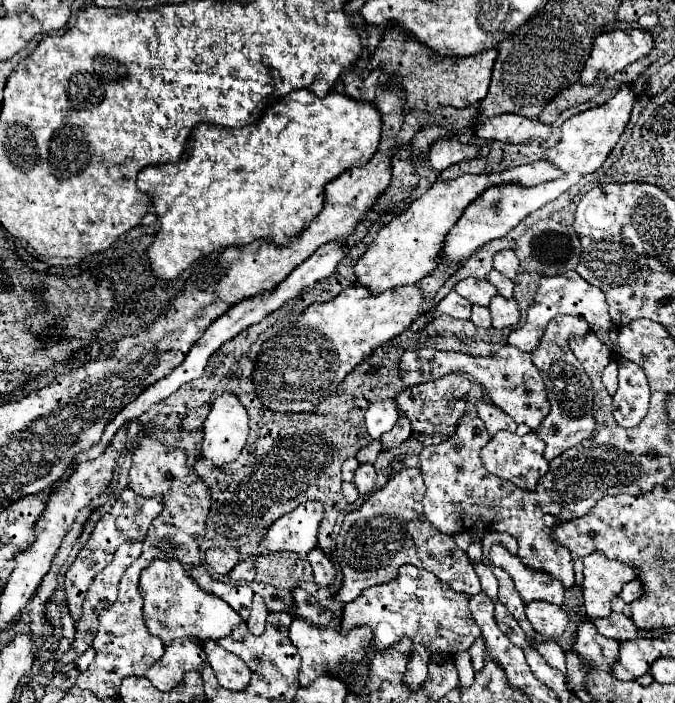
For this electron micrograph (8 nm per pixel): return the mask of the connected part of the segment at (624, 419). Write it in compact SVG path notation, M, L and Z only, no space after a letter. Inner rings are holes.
M619 359L619 389L613 395L613 417L621 427L635 427L647 415L649 385L643 369L633 361Z

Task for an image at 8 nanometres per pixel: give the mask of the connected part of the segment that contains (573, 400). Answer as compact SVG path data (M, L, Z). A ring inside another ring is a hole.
M559 315L547 325L545 335L541 337L537 349L531 351L533 365L537 365L541 369L541 375L543 375L545 387L547 387L547 399L551 403L549 415L543 419L543 423L535 431L539 435L539 439L545 443L543 457L547 461L553 461L563 451L567 451L567 449L579 445L583 439L591 437L591 433L595 429L591 381L589 381L585 369L579 365L577 357L571 355L571 351L567 349L567 337L587 335L587 333L589 333L589 325L583 319L571 317L571 315Z

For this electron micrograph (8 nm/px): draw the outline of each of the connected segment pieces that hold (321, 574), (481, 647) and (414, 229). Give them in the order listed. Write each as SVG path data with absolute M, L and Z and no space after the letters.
M313 549L309 555L309 561L311 561L311 567L313 567L313 573L315 573L315 583L319 587L329 587L333 585L333 579L335 579L335 567L333 563L329 561L329 557L321 551L321 549Z
M477 637L477 639L475 639L475 643L471 645L469 653L471 653L473 669L475 669L475 671L483 669L483 663L485 663L485 641L483 641L483 637Z
M537 161L531 165L521 165L515 169L507 169L501 173L481 173L481 175L461 175L451 181L437 181L431 189L417 197L415 201L399 215L395 215L385 227L379 229L375 241L367 249L367 253L357 261L355 275L357 283L369 287L371 293L383 293L397 285L411 285L419 279L431 275L443 263L443 241L445 235L459 221L463 211L475 201L485 189L507 183L521 183L525 187L533 187L545 181L553 181L561 177L559 169L549 161Z

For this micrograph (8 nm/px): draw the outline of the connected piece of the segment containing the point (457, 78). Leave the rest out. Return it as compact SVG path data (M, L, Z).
M387 27L381 45L369 55L367 71L381 69L379 85L389 85L395 81L399 87L403 85L405 113L409 111L433 113L445 105L463 109L467 105L481 101L487 95L495 59L497 59L497 49L481 51L471 57L439 57L425 47L421 49L415 41L411 41L407 33L399 31L399 27Z

